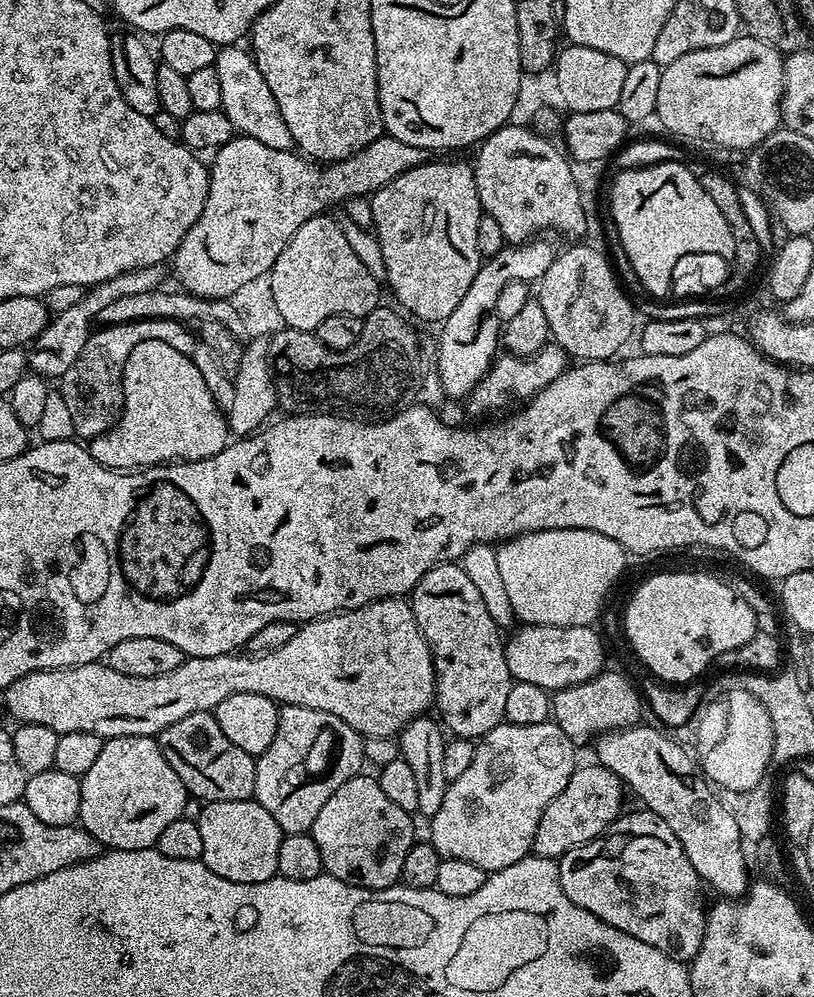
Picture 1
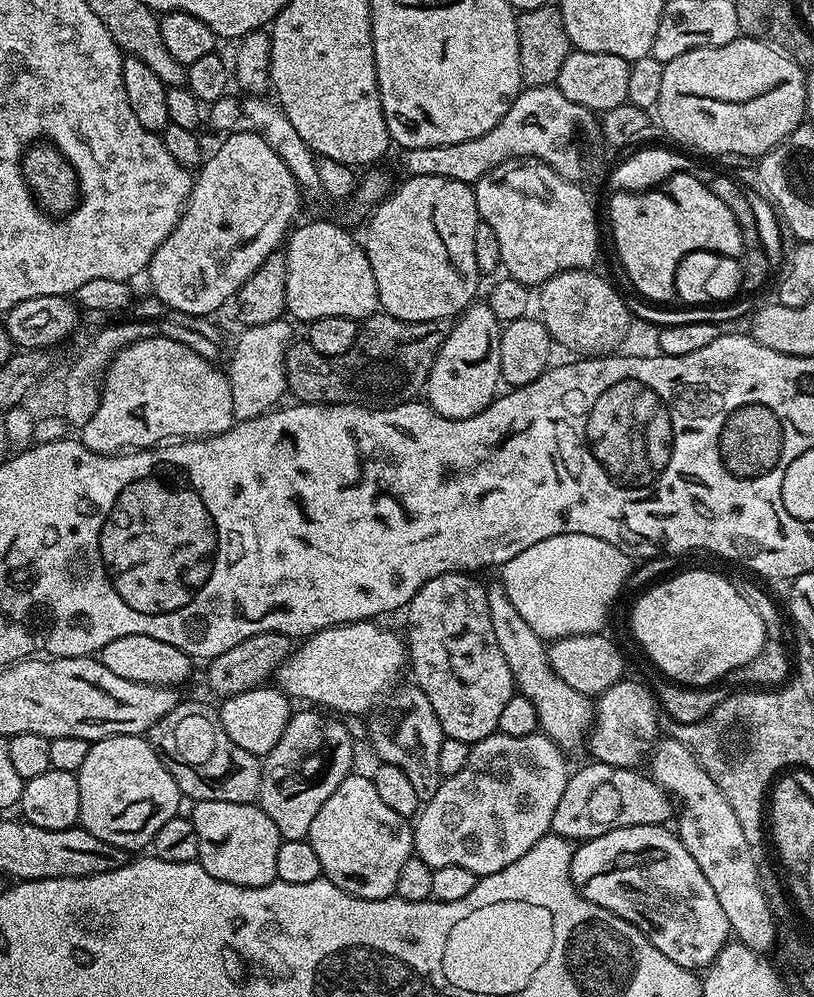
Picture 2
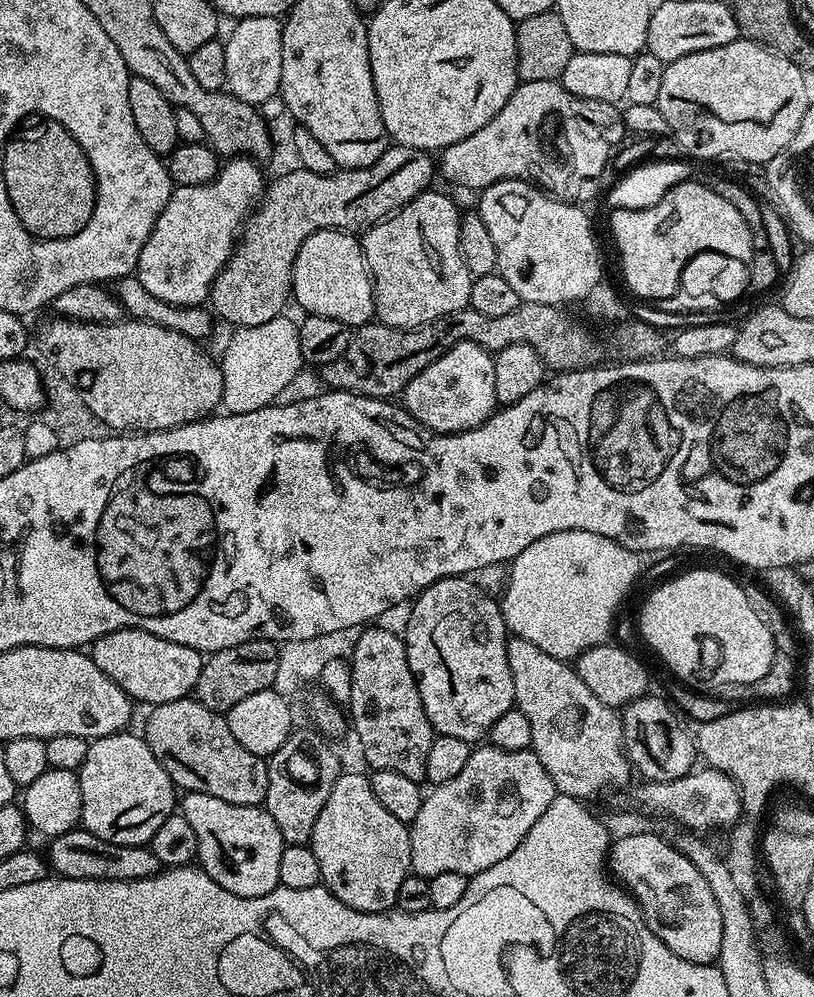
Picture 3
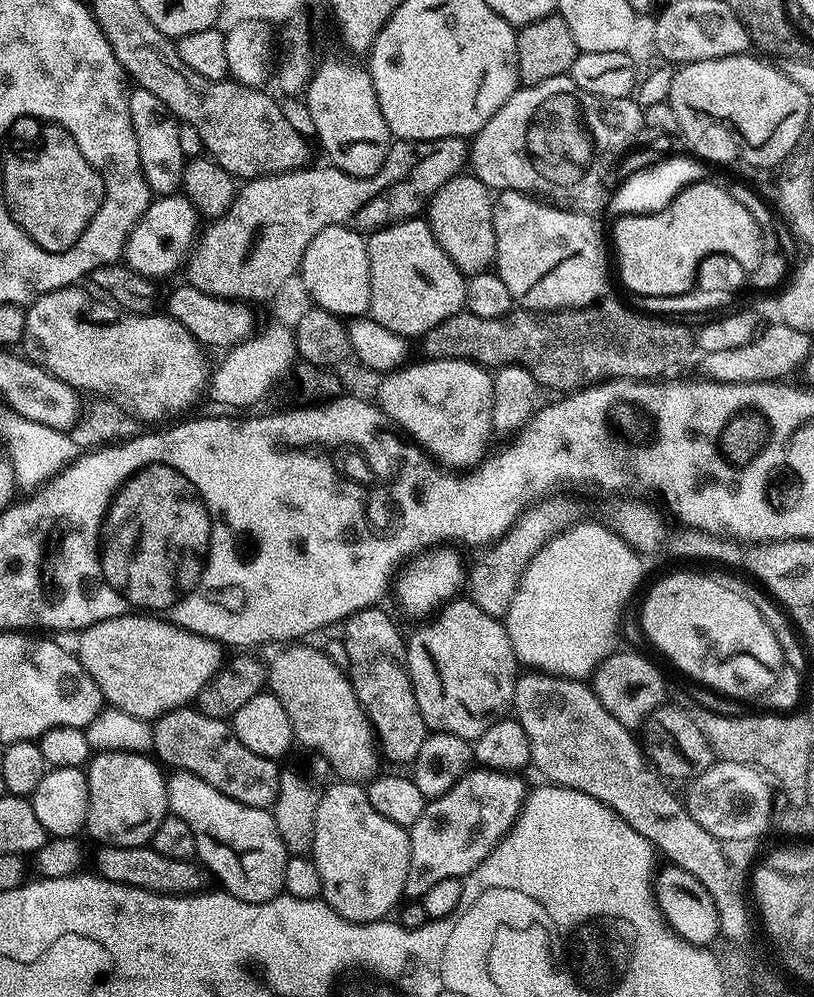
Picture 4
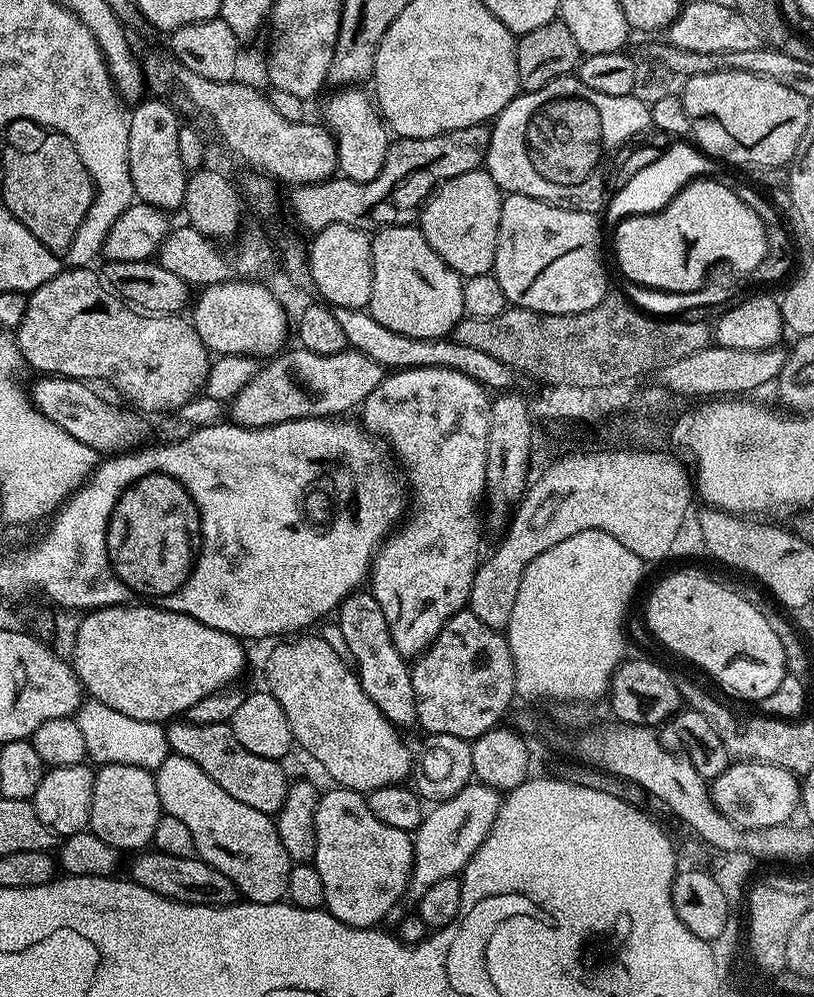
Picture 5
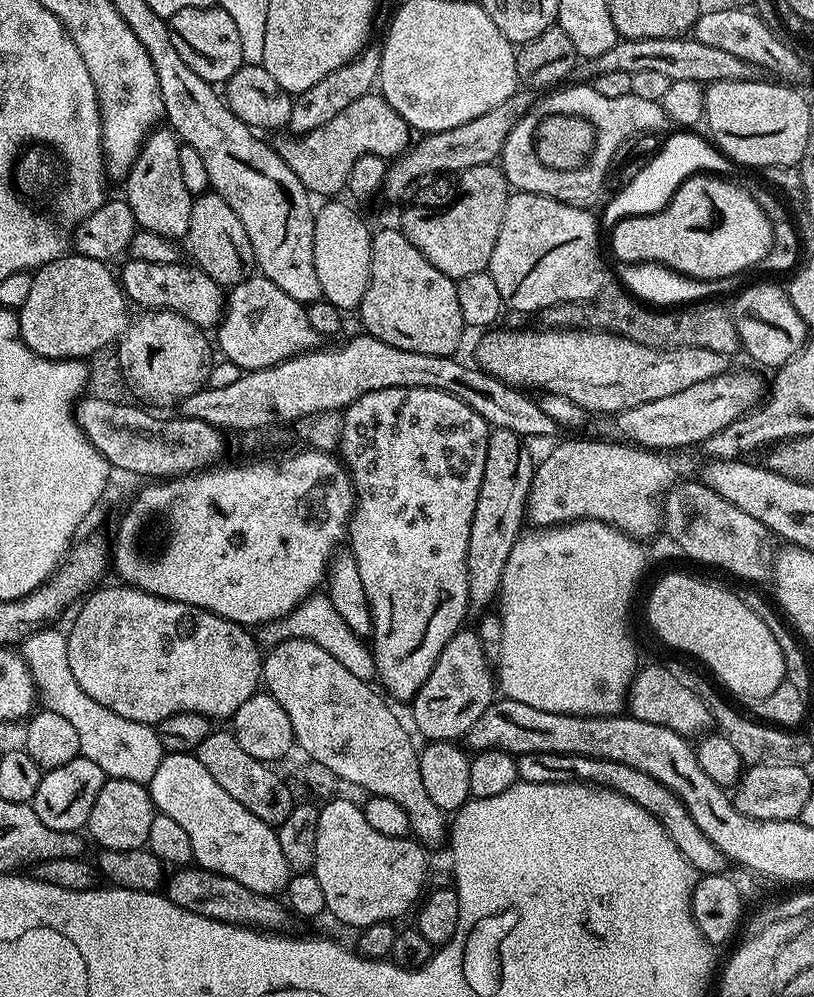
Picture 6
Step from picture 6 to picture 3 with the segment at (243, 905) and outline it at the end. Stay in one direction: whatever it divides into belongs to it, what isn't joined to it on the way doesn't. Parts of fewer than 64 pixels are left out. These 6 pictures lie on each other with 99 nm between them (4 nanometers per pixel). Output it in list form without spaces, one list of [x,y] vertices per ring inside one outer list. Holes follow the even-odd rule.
[[[83,830],[51,837],[49,844],[52,845],[46,851],[46,859],[51,871],[66,880],[141,880],[155,876],[162,868],[158,858],[154,858],[151,847],[122,846]]]

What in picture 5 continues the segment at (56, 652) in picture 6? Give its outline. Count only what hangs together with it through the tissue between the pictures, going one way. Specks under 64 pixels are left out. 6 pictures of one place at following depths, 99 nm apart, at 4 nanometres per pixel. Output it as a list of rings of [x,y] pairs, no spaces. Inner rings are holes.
[[[94,699],[85,701],[74,719],[85,739],[87,757],[95,765],[134,765],[154,772],[170,755],[167,729],[157,721],[128,718]]]

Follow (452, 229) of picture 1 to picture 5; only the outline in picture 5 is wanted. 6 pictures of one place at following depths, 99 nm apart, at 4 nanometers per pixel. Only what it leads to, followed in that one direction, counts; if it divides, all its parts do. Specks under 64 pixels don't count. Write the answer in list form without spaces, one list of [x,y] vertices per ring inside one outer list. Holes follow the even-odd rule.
[[[416,226],[381,228],[371,237],[372,242],[372,289],[366,311],[388,330],[414,339],[443,340],[451,337],[456,323],[464,319],[464,280],[448,268],[442,258],[426,242]]]

